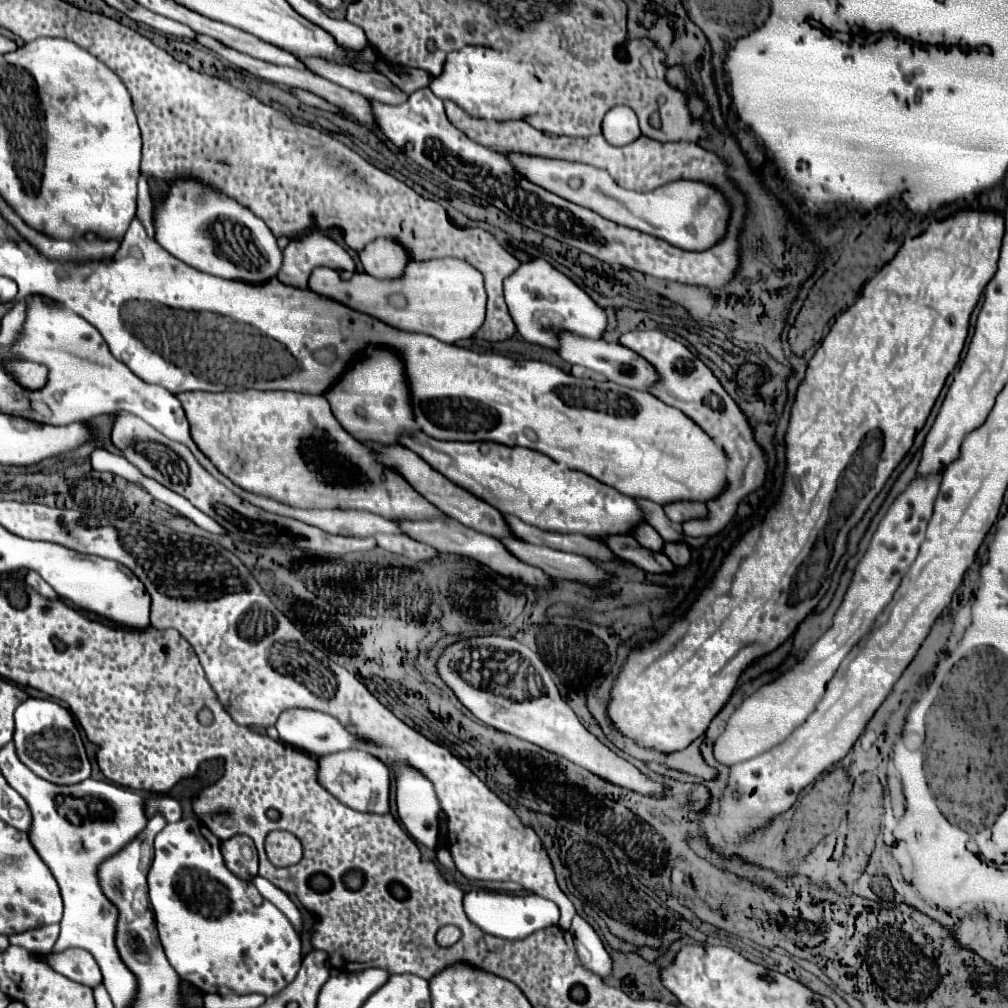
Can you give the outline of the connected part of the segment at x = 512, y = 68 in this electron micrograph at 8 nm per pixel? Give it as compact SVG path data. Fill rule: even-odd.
M463 47L447 55L443 73L431 79L429 87L439 99L451 99L473 117L505 121L523 119L543 101L539 81L527 73L523 63L517 63L509 53L489 47Z

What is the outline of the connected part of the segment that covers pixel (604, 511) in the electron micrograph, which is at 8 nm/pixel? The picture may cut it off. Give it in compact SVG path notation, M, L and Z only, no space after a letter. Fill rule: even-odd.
M415 431L415 435L403 435L399 445L417 453L435 471L459 487L465 487L479 499L491 503L497 511L515 515L539 529L603 537L607 533L629 533L637 521L643 521L643 513L635 499L621 495L613 487L607 487L585 473L571 471L537 451L505 447L489 441L439 441L431 439L423 431Z

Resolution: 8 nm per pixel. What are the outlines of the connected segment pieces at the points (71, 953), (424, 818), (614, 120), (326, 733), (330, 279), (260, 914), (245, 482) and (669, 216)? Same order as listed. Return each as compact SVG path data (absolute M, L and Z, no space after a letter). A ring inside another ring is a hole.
M71 947L61 953L49 953L49 955L45 955L45 963L53 971L65 975L67 979L77 981L87 987L95 987L103 979L99 965L95 963L93 955L89 955L85 949Z
M401 767L399 771L403 771L397 781L399 819L415 841L433 849L437 845L437 817L441 811L433 785L409 767Z
M613 107L603 119L603 137L607 143L615 147L623 147L627 143L633 143L641 135L637 125L637 115L629 107Z
M289 709L283 711L275 723L277 731L279 731L279 739L287 745L299 747L301 751L321 757L321 755L329 755L329 753L337 753L343 749L351 749L355 743L355 737L351 733L345 731L345 727L331 715L323 715L319 711L305 711L305 709Z
M453 257L411 261L403 279L375 279L367 273L355 273L349 281L343 281L337 271L317 267L311 273L311 291L331 297L355 311L373 315L397 329L425 333L443 343L457 343L473 337L483 325L487 303L483 275L473 265Z
M187 817L187 819L181 819L177 823L169 823L157 837L155 837L155 859L153 859L153 865L149 869L149 875L147 875L147 883L149 883L149 899L151 899L151 909L153 909L153 915L155 915L155 923L157 923L157 931L159 931L159 937L161 937L161 943L163 943L163 949L165 949L165 955L169 959L169 963L173 965L173 969L191 985L199 987L203 993L221 993L221 995L227 995L227 993L237 993L237 995L245 995L245 993L261 993L265 997L271 997L275 993L279 993L283 987L287 987L299 967L301 967L301 939L295 931L295 927L291 925L291 921L273 905L269 903L267 899L263 899L257 891L257 887L251 883L251 881L243 881L239 877L235 877L225 861L223 861L223 855L221 855L221 839L215 837L199 819L195 817Z
M187 391L177 395L183 403L185 415L191 425L191 435L197 447L211 459L211 463L227 475L235 485L245 491L273 497L291 507L339 507L339 509L365 509L385 519L433 519L443 513L431 505L425 497L417 495L413 487L397 473L387 471L375 461L375 455L355 441L333 417L325 397L293 393L293 391L225 391L205 393ZM239 461L243 471L237 475L231 465Z
M507 153L507 159L511 161L511 165L515 165L515 171L531 179L531 183L575 205L587 207L609 221L655 235L675 247L687 251L703 251L709 249L713 243L717 243L725 233L725 221L729 213L727 203L725 197L719 191L715 191L711 185L699 181L673 181L651 193L635 193L635 191L621 189L607 171L585 163L543 159L543 157L519 155L519 153Z

